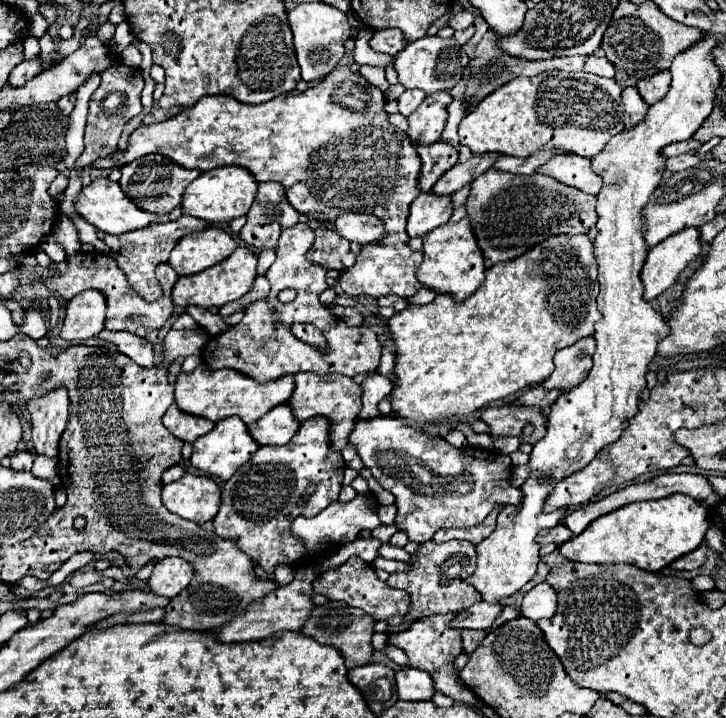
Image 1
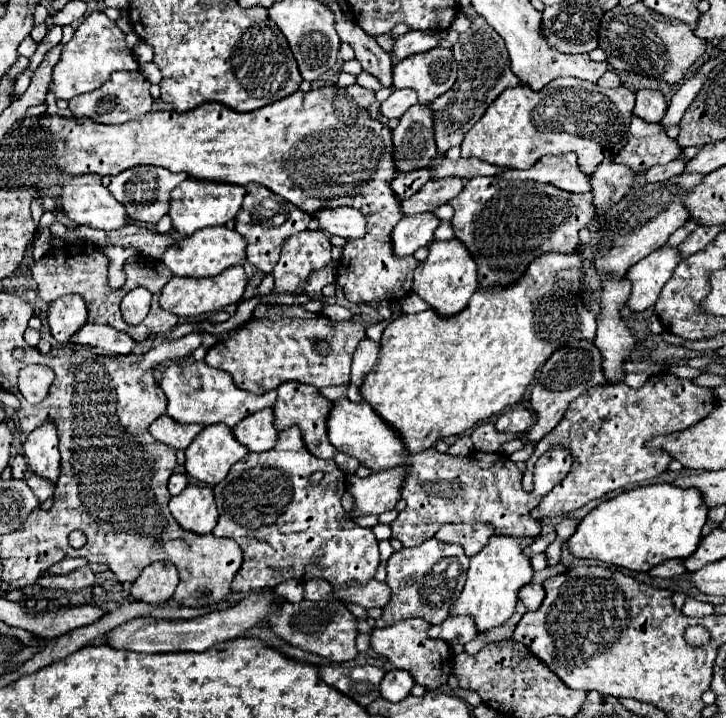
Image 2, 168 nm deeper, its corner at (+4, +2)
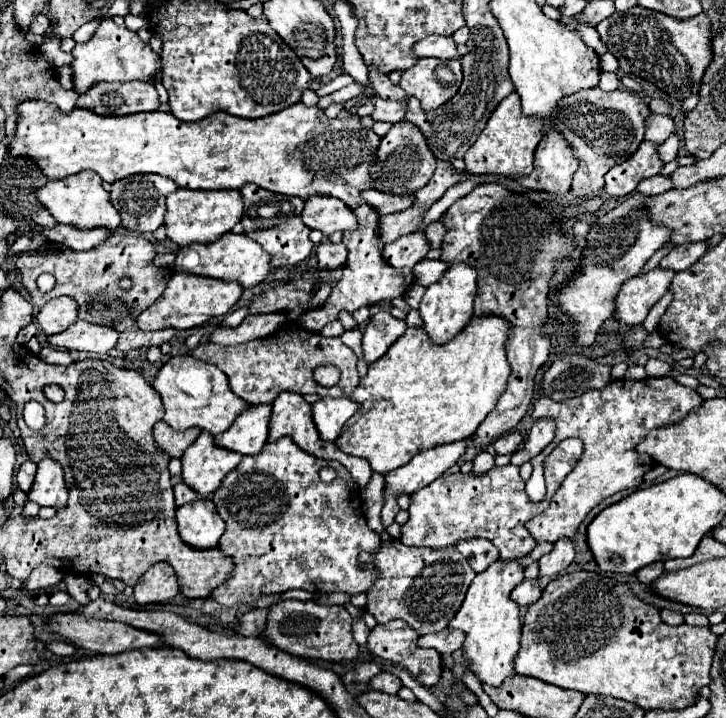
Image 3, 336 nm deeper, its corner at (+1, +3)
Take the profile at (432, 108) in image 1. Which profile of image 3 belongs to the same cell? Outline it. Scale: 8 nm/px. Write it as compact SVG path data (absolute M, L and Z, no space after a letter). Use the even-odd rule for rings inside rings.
M398 122L390 128L390 132L382 138L376 150L376 158L378 162L374 162L374 168L370 168L368 174L372 178L372 188L380 192L390 192L390 194L400 194L400 196L414 194L430 182L436 170L436 158L428 150L422 132L418 132L418 128L406 122Z

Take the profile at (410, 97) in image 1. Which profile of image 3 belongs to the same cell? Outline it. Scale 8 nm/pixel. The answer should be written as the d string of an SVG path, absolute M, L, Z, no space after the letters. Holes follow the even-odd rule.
M374 98L372 104L374 104L374 112L370 114L372 120L378 120L378 122L390 122L390 124L396 124L396 122L402 122L402 120L404 120L406 104L402 104L402 102Z

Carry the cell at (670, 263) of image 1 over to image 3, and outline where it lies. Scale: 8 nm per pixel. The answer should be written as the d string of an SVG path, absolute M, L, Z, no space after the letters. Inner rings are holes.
M654 268L644 276L634 276L626 280L616 298L614 318L626 326L642 324L650 308L666 294L672 278L674 274L670 270Z

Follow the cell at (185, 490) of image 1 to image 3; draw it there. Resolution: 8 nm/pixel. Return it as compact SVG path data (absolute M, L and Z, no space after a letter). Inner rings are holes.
M196 500L176 510L180 538L196 550L210 550L218 546L224 534L224 520L218 516L212 500Z

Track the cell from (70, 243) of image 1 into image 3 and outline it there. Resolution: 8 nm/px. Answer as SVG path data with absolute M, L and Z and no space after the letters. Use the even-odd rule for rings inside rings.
M36 208L34 212L30 212L30 218L32 218L38 226L52 226L52 224L56 222L46 208Z

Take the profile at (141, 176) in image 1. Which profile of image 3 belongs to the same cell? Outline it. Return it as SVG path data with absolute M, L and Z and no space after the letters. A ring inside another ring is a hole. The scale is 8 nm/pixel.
M134 174L132 178L128 176L126 180L118 180L118 182L112 184L110 202L120 212L122 226L126 230L140 232L140 234L150 234L158 226L162 226L164 210L166 210L164 198L166 198L166 194L174 192L176 188L178 186L174 184L174 180L166 180L164 176L158 176L158 174Z

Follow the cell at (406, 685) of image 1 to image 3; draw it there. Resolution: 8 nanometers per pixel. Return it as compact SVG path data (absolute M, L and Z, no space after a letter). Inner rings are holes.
M380 672L370 680L370 688L378 690L378 692L386 692L386 694L396 694L402 688L402 682L398 676L394 676L390 672Z

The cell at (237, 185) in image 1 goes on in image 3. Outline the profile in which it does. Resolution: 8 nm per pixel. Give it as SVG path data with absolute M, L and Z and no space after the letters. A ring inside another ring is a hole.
M178 188L166 196L166 216L164 226L168 240L184 248L190 244L210 244L216 242L222 234L230 232L234 224L240 222L244 204L238 190L184 190Z

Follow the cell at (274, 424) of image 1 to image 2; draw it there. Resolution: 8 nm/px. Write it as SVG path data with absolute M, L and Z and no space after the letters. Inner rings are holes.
M271 409L257 411L233 427L233 435L249 451L267 451L273 449L279 439L279 429L275 427L275 413Z

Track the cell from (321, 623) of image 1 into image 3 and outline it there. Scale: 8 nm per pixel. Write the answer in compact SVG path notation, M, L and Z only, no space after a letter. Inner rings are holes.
M284 600L270 608L264 634L276 648L310 660L326 660L326 662L342 662L352 660L358 654L358 644L350 632L352 616L344 610L344 606L322 606L314 600Z

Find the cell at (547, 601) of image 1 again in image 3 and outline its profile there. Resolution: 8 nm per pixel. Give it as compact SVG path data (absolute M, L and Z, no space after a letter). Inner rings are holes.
M522 580L510 594L510 598L518 604L518 606L530 606L540 598L542 590L538 586L538 580Z

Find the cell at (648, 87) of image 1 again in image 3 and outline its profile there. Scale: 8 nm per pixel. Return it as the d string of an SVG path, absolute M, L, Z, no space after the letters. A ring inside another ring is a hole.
M650 114L646 118L646 136L644 140L654 142L656 146L664 144L668 136L674 132L674 122L670 116L660 116L660 114Z

